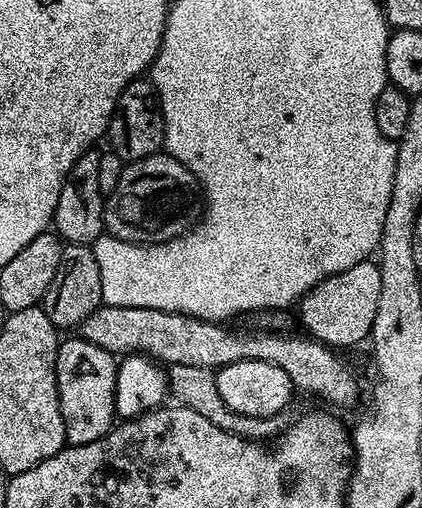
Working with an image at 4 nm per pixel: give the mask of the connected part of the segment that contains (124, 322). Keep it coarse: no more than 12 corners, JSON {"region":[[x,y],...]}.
{"region":[[101,305],[79,338],[172,367],[266,361],[297,392],[352,407],[360,387],[304,333],[235,335],[162,309]]}

